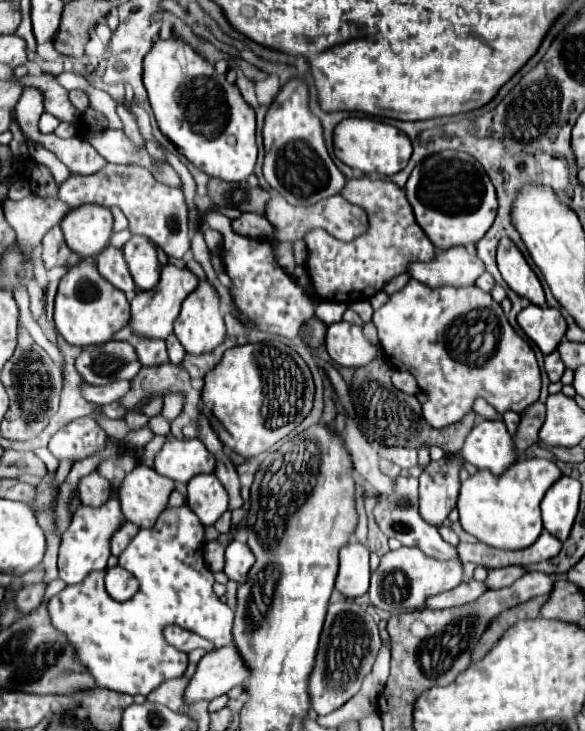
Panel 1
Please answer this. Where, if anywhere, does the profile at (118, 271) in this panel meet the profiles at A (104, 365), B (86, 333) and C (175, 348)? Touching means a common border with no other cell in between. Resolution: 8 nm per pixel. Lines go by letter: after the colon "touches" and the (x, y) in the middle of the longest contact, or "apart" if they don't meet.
A: apart
B: touches (107, 280)
C: apart

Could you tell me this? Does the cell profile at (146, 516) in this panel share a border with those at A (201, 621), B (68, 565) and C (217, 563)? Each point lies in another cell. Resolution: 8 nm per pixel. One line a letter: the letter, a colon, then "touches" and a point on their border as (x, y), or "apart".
A: touches (155, 521)
B: touches (120, 506)
C: apart

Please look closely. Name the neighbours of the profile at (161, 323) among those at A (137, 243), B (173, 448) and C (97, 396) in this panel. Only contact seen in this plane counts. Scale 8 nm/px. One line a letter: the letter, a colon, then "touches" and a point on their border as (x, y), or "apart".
A: touches (158, 280)
B: apart
C: apart

